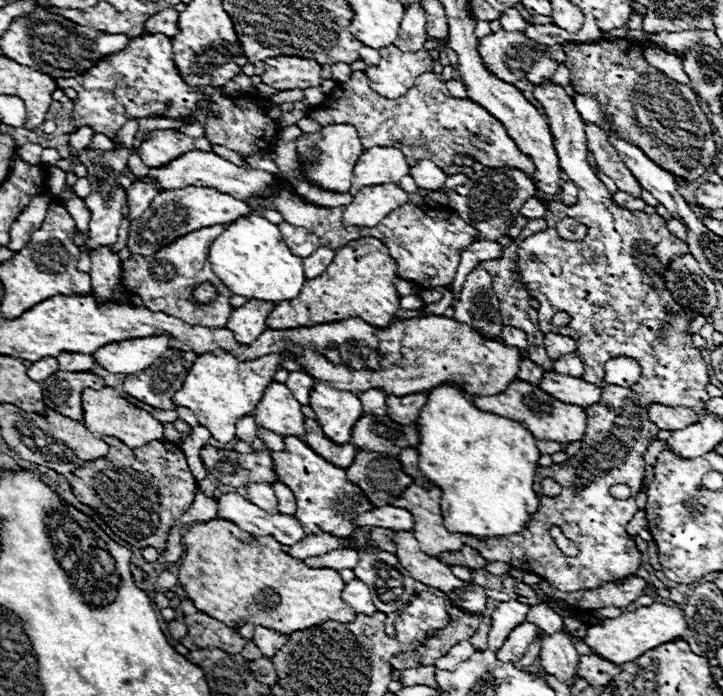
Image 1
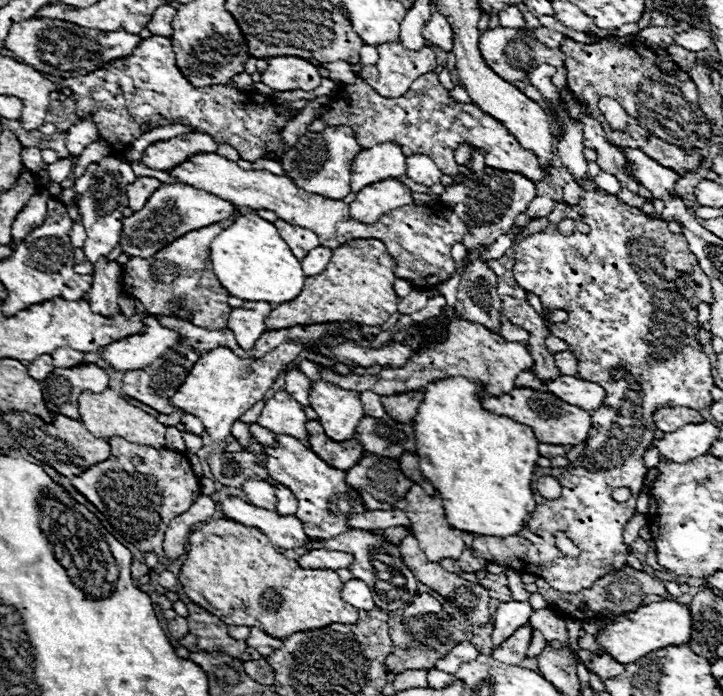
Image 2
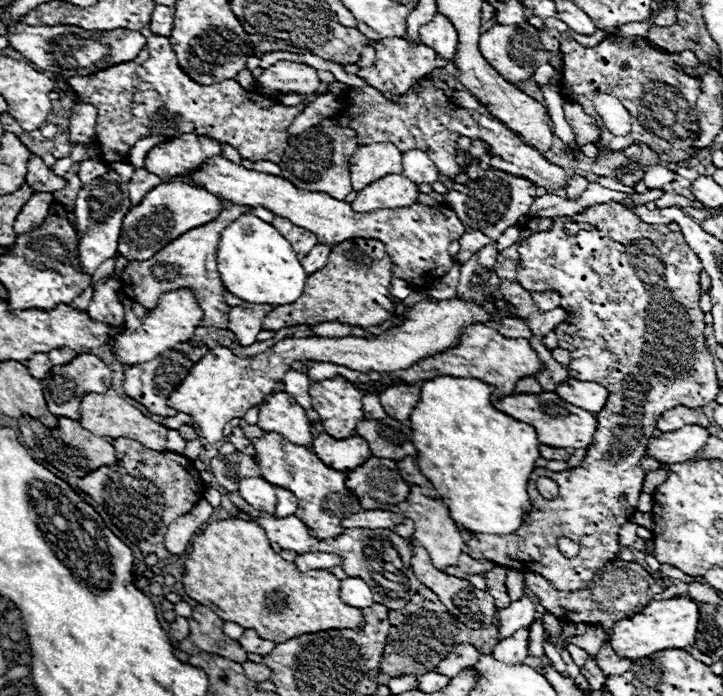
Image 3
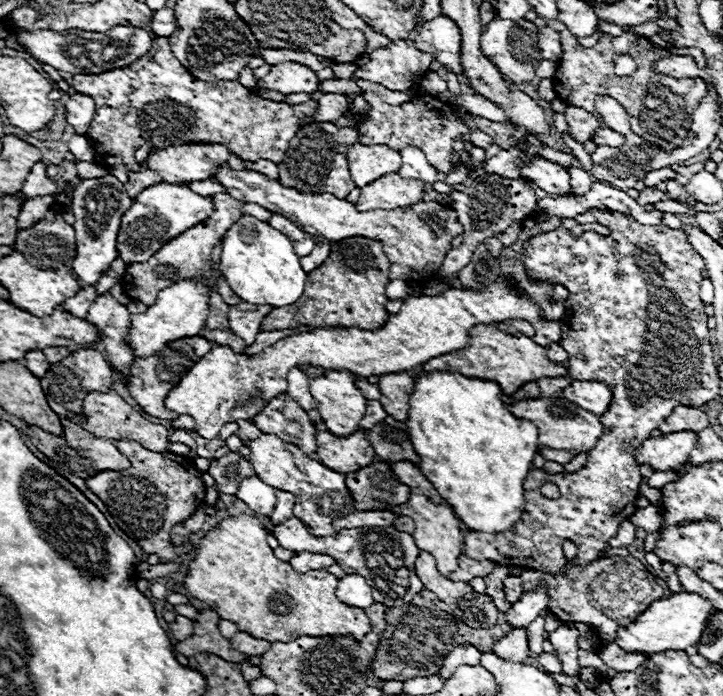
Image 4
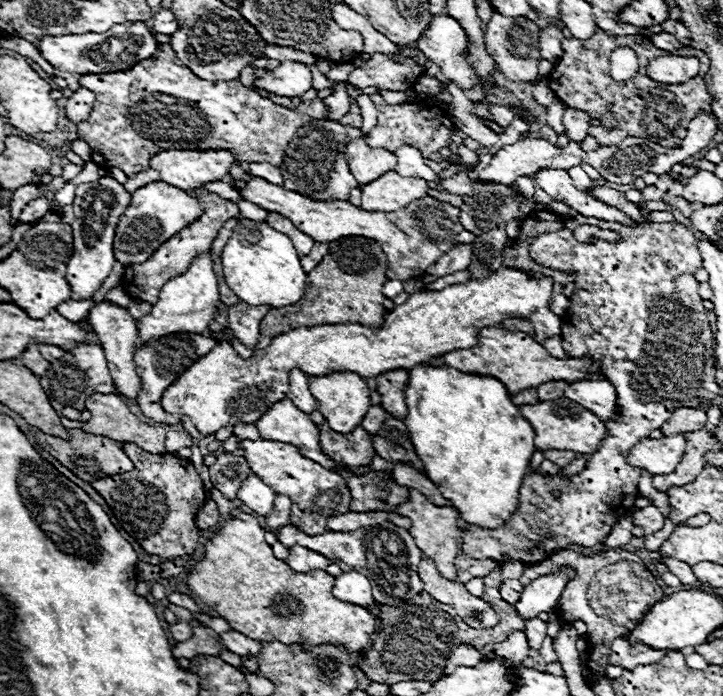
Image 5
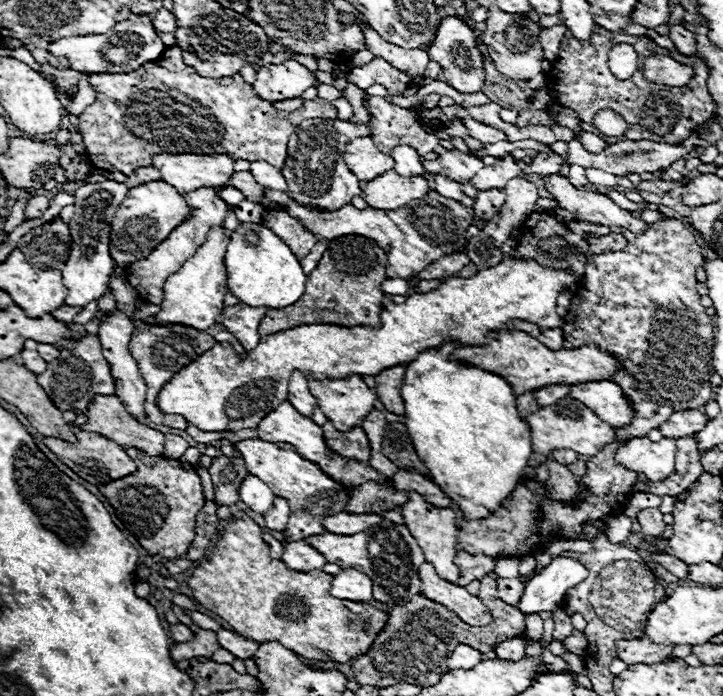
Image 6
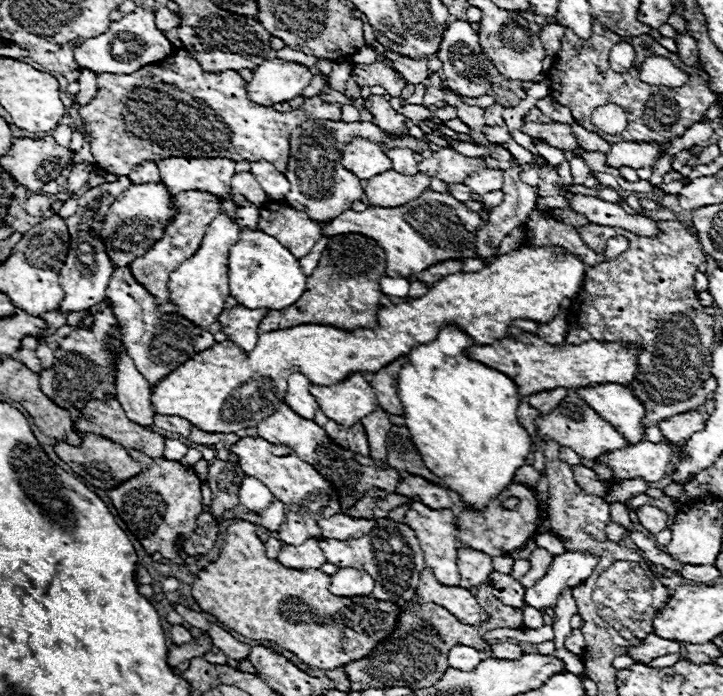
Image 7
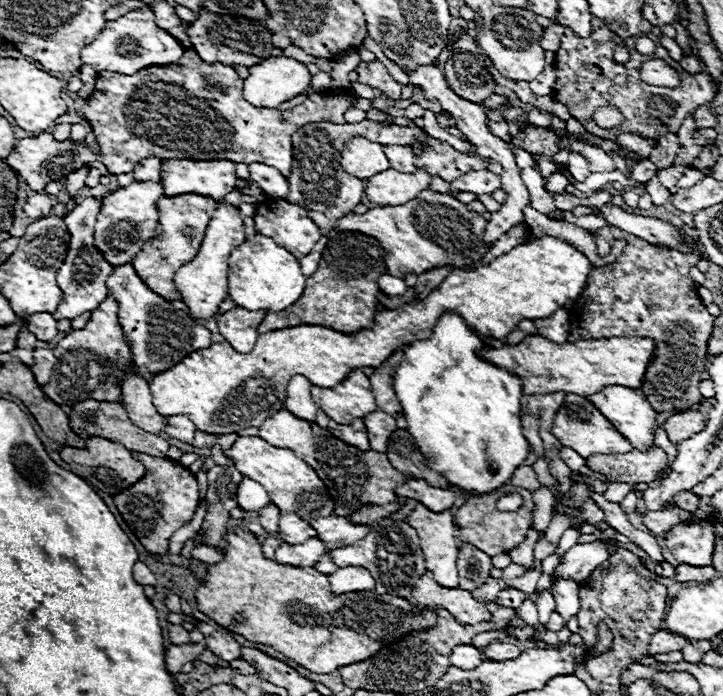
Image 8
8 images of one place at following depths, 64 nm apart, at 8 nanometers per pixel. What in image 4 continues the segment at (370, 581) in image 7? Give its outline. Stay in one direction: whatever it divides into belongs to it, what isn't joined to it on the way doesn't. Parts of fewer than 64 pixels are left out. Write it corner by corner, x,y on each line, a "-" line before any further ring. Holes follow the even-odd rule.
346,574
344,578
340,578
336,596
338,596
338,600
346,602
348,606
358,606
358,608
366,608
374,602
372,588
368,586
366,578
362,578
358,574

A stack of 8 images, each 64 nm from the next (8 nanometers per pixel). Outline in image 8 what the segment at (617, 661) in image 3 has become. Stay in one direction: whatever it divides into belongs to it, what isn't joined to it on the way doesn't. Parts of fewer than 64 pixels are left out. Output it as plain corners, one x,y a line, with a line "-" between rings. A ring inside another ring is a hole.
658,630
652,640
650,640
650,654
660,654
660,652
672,652
672,650
682,650
686,644
690,644
688,638
682,638
680,634
670,634
666,630

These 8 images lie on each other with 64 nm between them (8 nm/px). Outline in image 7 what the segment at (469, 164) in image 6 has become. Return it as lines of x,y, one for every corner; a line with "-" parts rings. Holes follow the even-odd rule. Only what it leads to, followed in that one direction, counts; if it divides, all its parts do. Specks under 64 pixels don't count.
440,148
438,152
432,152
430,158
424,158
424,174
436,176
444,182
462,182
468,174
478,172
486,168
484,158
466,158
460,152
452,148

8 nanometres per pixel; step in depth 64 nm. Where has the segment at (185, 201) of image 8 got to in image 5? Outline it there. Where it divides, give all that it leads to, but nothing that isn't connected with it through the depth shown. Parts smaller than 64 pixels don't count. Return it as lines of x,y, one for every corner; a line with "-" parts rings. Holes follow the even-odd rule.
194,190
192,194
194,194
194,198
198,198
198,202
206,204
206,208
204,208
204,212
202,212
202,218
198,218
198,222
192,222
190,226
186,226
186,230
180,230
178,234
174,234
174,238
170,238
170,242
164,242
144,264
126,266
124,278
122,278
122,286
124,286
124,290
126,290
132,298
140,298
140,300
144,300
144,302
148,302
148,304
158,302
158,292
160,292
160,288
166,284
166,280
170,280
170,278
182,274
182,272
188,268
188,264
190,264
198,254
206,252
206,250
212,246
212,242
214,242
218,230
224,226
224,222
226,222
228,218
232,218
232,216
236,218
238,212
240,212
240,210
238,210
238,204
234,204
234,202
230,202
230,200
224,200
224,198
220,198
218,194
214,194
214,192

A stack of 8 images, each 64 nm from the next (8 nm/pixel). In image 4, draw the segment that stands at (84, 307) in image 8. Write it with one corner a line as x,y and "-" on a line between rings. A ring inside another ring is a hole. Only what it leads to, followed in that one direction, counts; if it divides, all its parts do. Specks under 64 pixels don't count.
102,176
92,180
82,180
74,190
72,212
76,222
72,224
76,230
76,256
72,260
72,272
80,282
80,288
88,288
98,284
98,280
106,274
110,264
118,258
116,254
116,236
120,228
120,218
130,208
132,198
126,194
124,184
114,176

